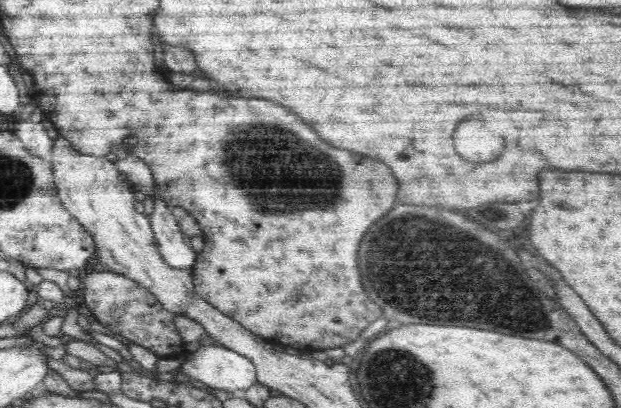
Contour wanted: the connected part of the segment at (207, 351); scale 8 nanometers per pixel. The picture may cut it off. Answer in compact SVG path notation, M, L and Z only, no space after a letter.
M205 343L196 352L186 356L176 373L187 375L199 385L228 392L237 390L245 392L258 382L254 363L250 359L224 346L209 343Z

